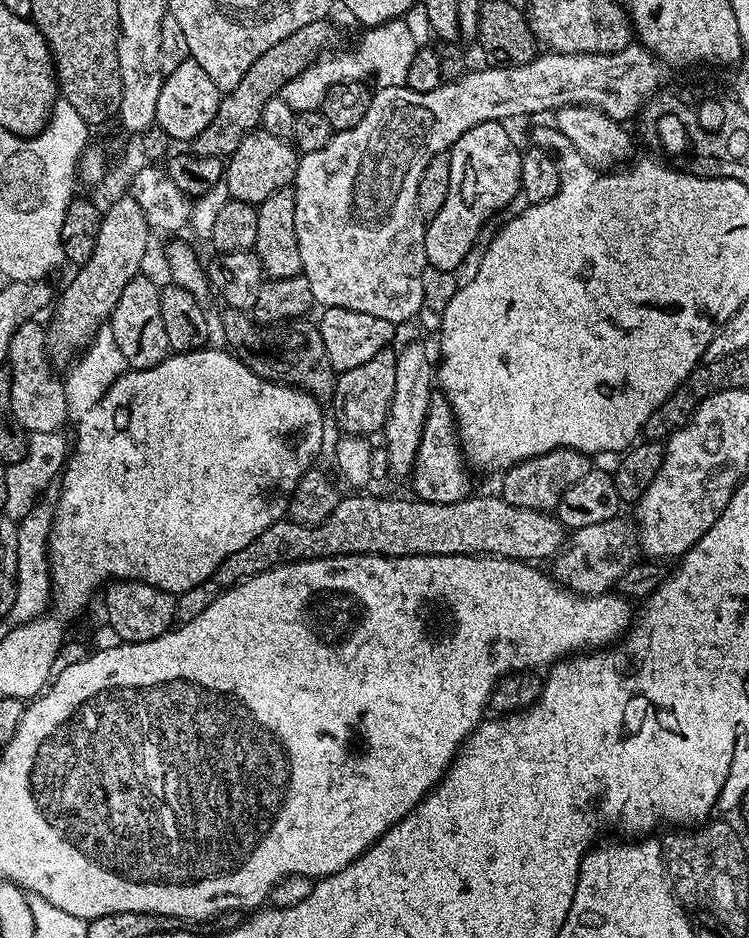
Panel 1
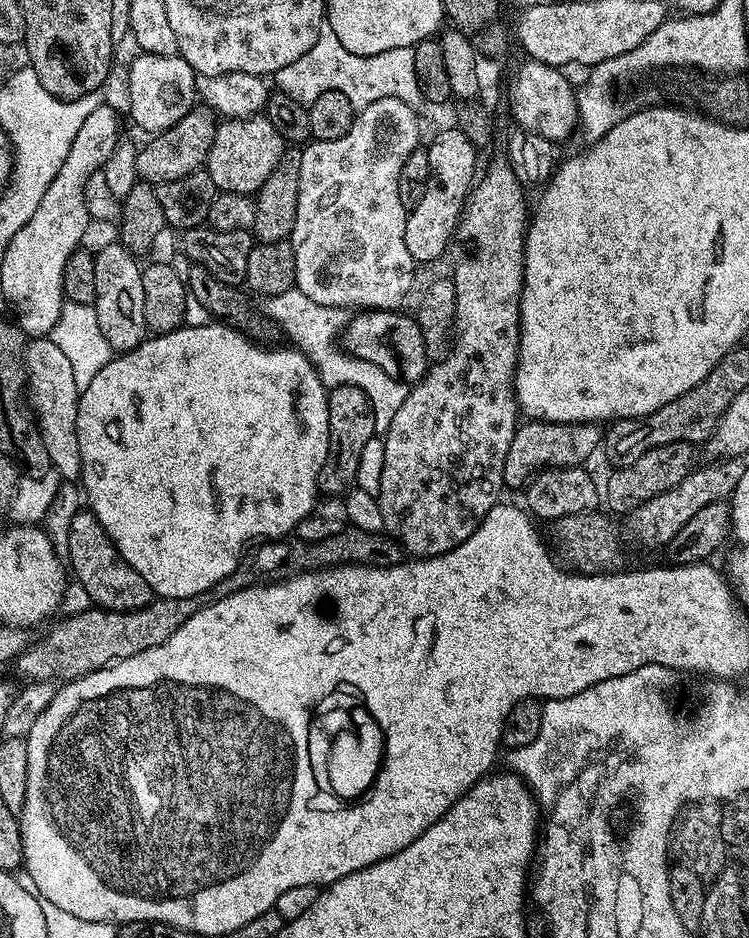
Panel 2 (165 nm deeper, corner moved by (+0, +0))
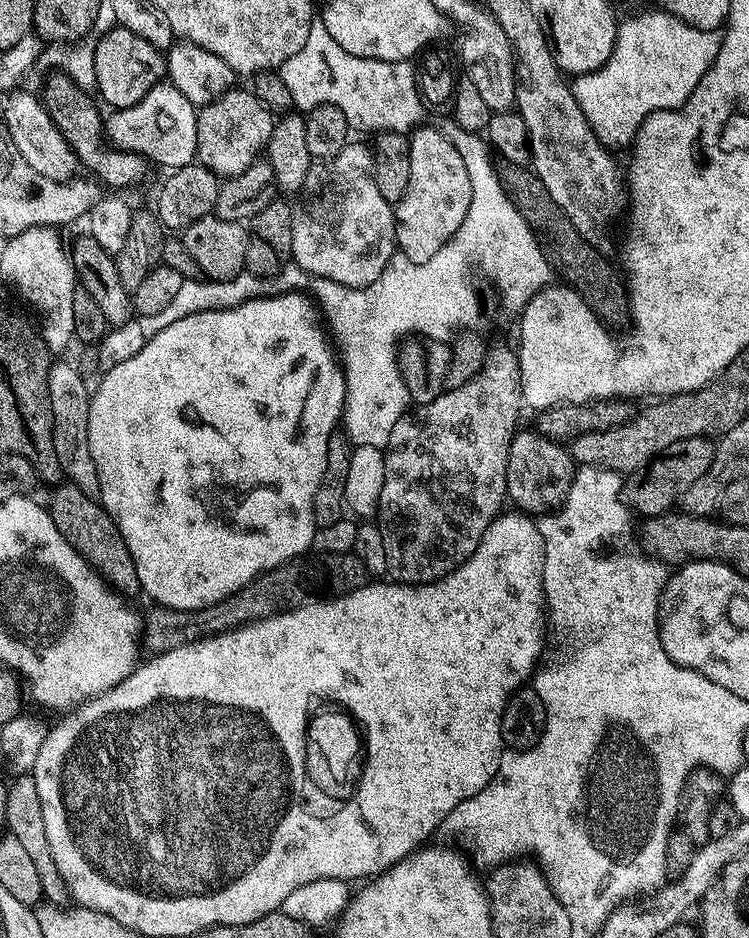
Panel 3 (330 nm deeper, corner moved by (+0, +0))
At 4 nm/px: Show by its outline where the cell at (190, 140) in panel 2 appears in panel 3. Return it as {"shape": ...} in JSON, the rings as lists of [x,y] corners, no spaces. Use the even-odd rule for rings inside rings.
{"shape":[[[67,71],[56,72],[44,84],[42,91],[42,103],[44,110],[50,114],[54,126],[66,138],[66,142],[72,148],[79,167],[84,168],[101,185],[109,184],[112,188],[128,188],[144,176],[145,157],[137,152],[126,152],[123,148],[113,146],[106,135],[106,120],[96,113],[97,101],[87,96],[85,89],[76,83],[75,79]]]}

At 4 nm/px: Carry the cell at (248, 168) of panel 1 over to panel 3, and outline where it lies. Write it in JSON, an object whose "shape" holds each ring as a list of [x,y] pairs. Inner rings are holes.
{"shape":[[[233,86],[203,105],[196,114],[196,160],[218,178],[242,174],[267,149],[274,123],[273,113],[251,92]]]}

